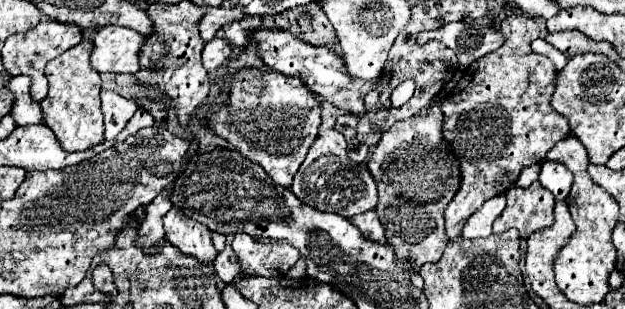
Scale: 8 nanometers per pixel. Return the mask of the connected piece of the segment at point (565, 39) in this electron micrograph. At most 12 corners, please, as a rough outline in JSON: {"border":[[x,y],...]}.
{"border":[[574,31],[546,37],[566,57],[598,51],[606,41],[590,41]]}

